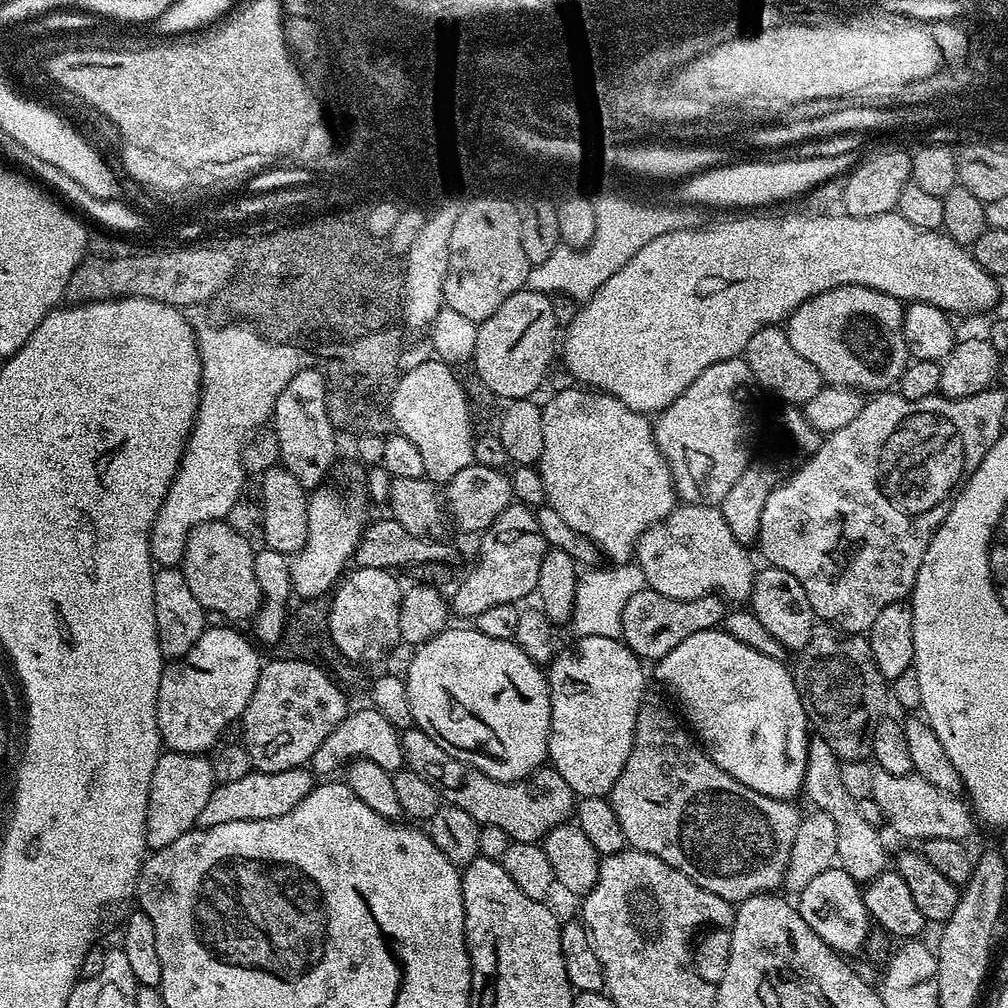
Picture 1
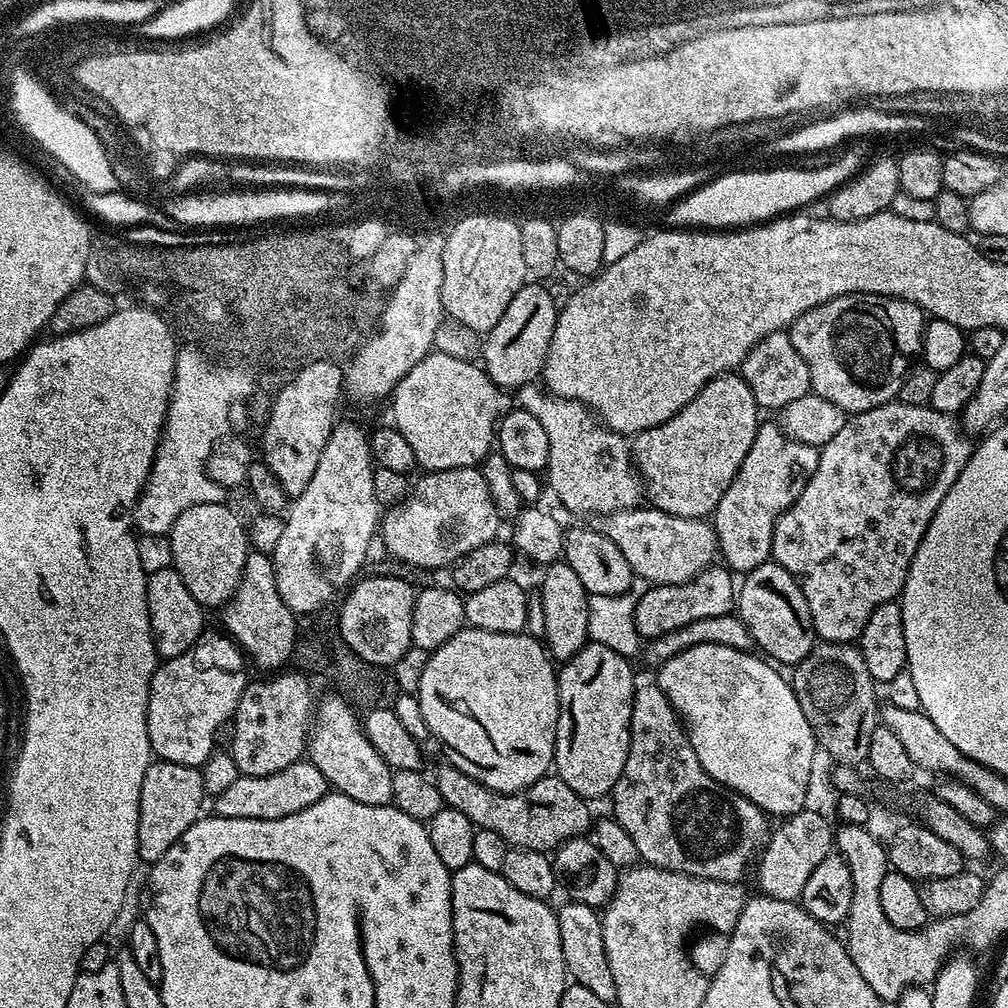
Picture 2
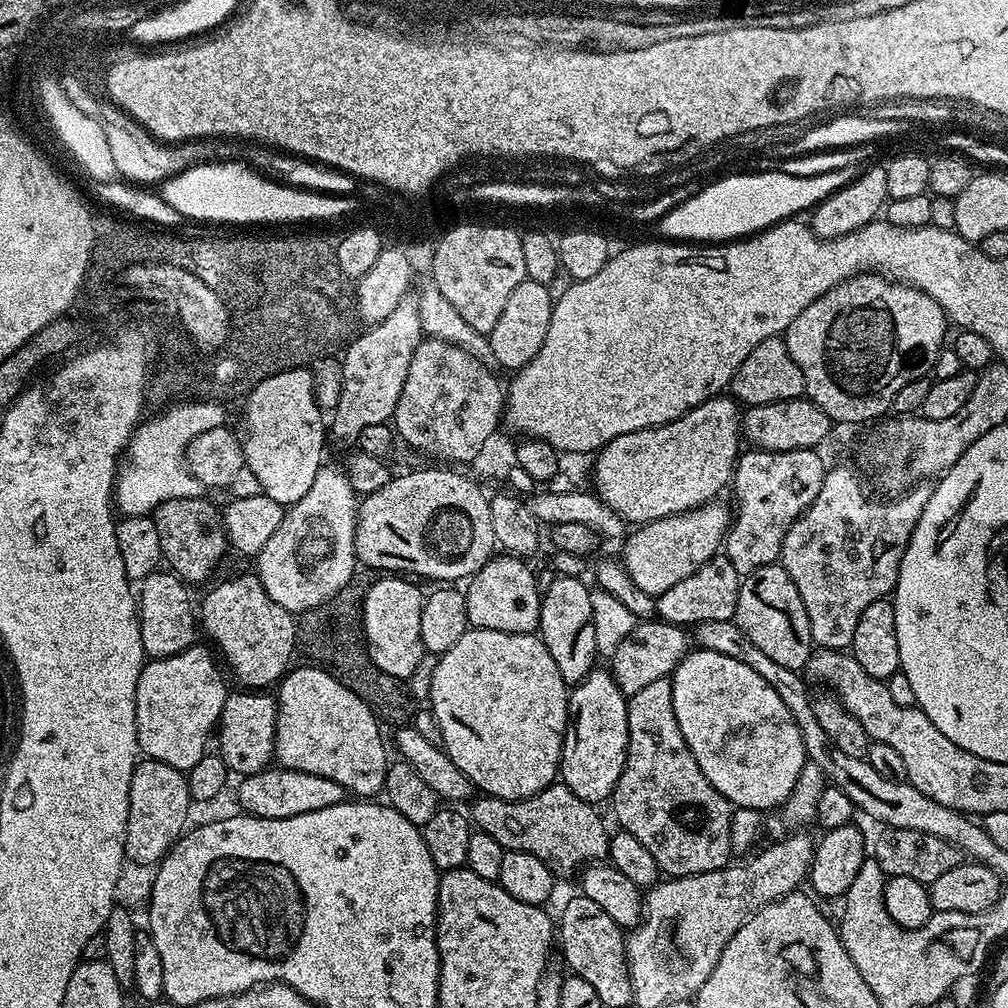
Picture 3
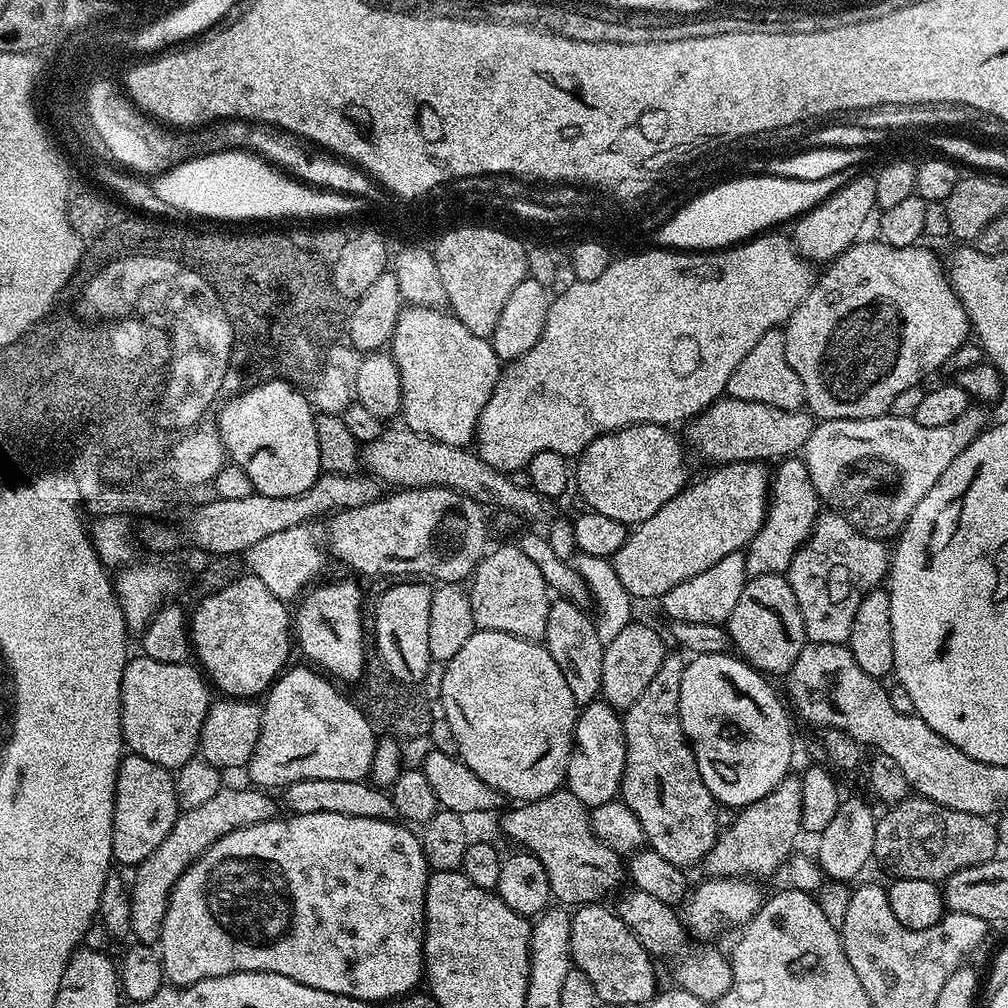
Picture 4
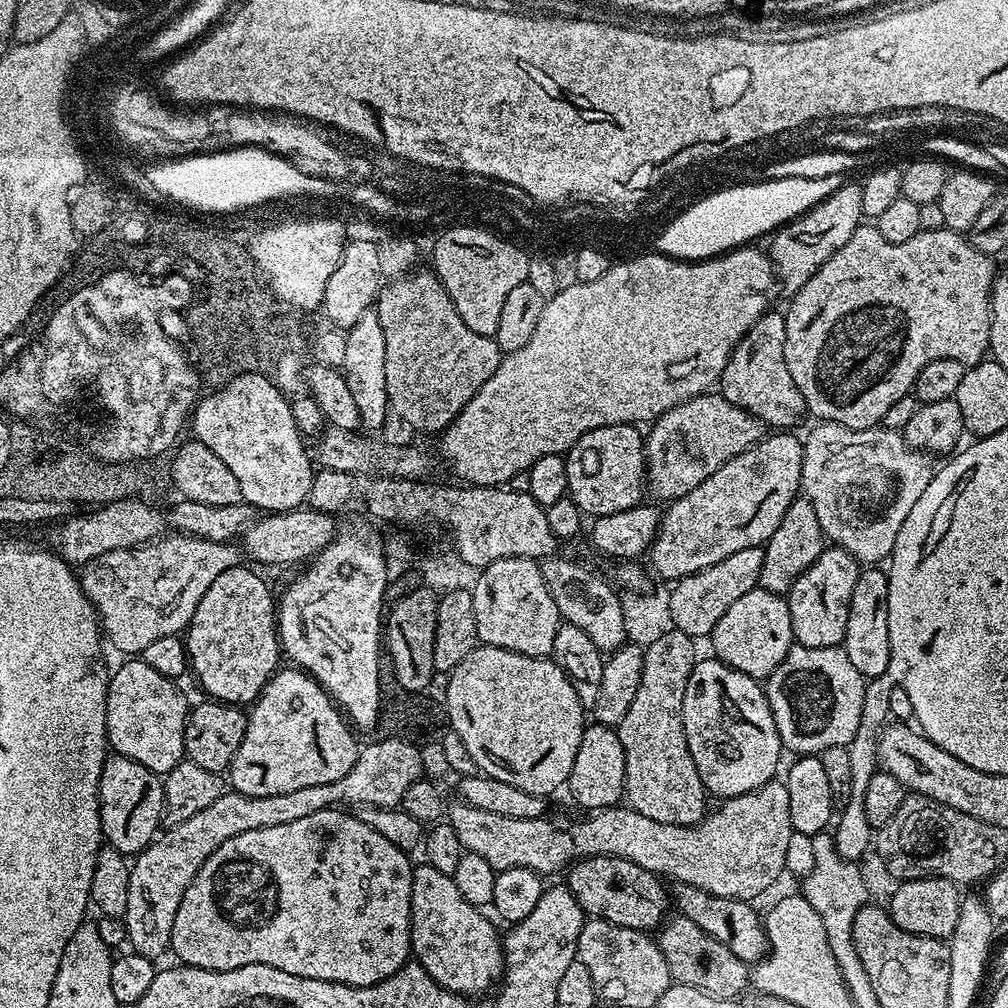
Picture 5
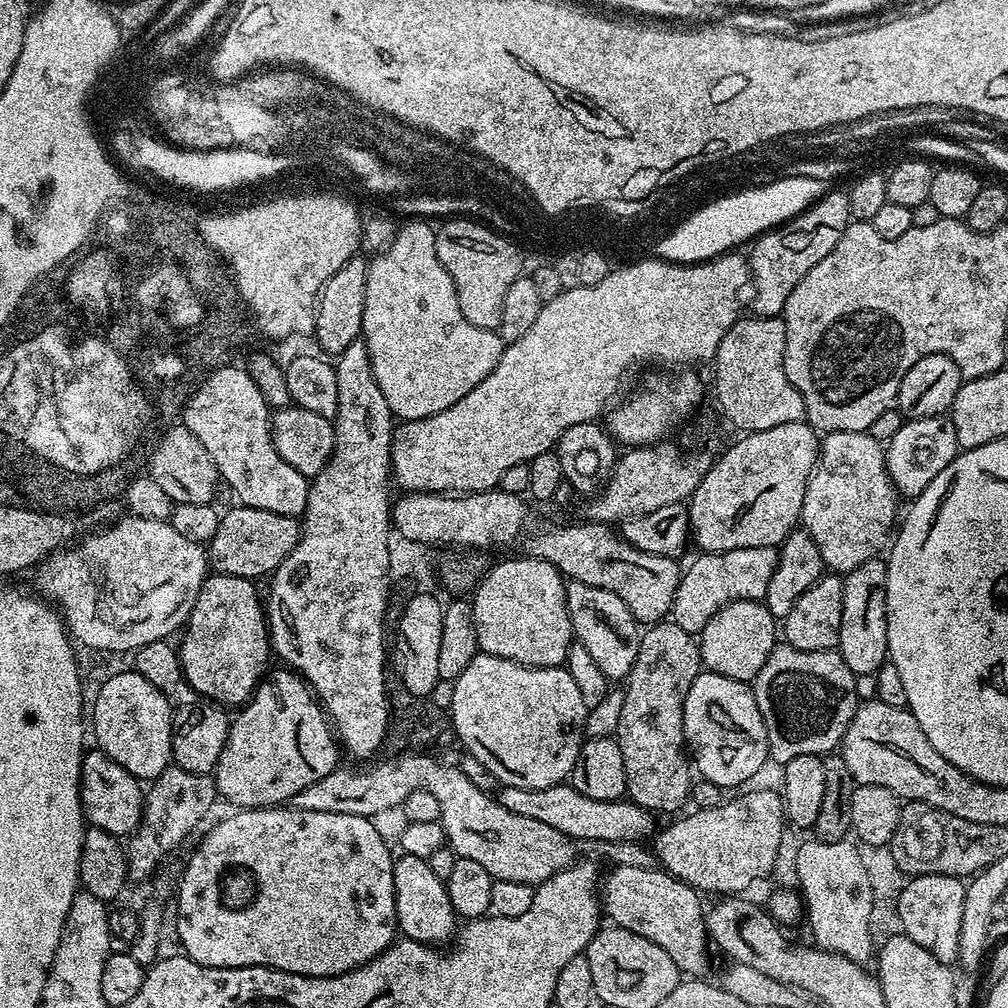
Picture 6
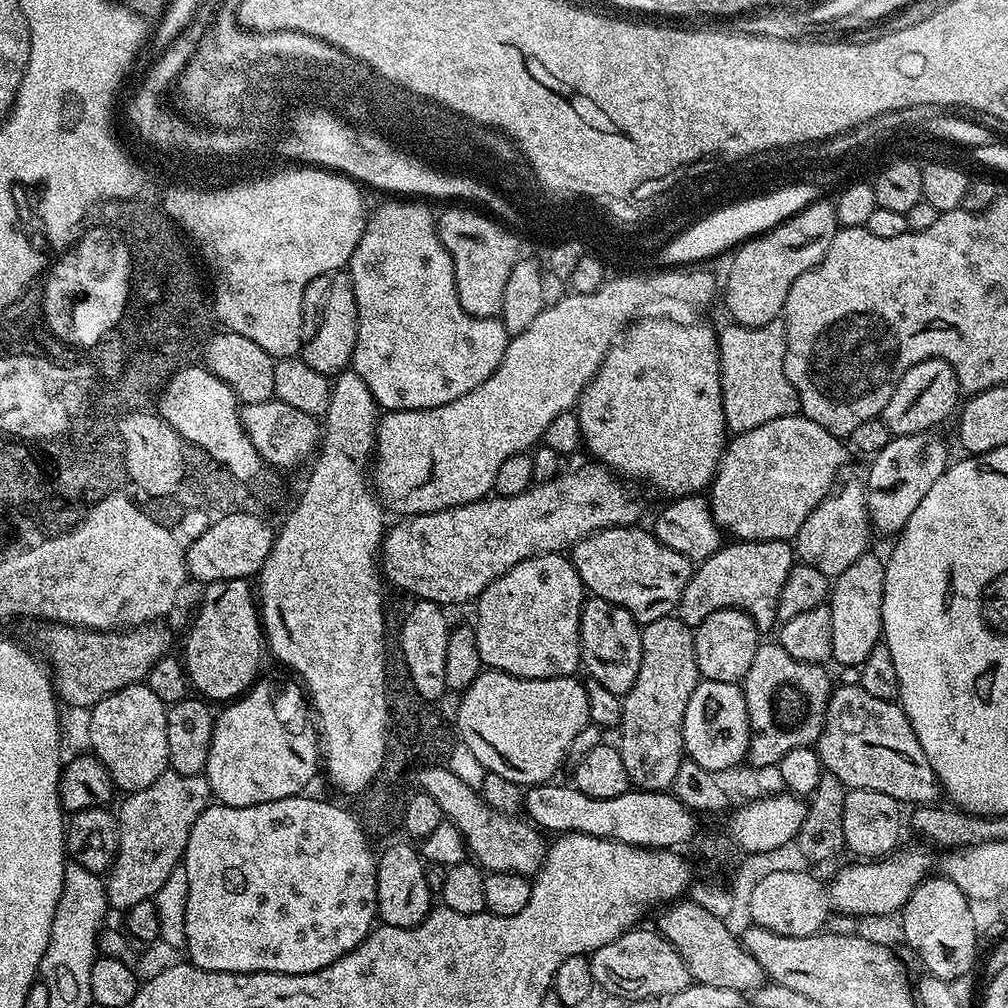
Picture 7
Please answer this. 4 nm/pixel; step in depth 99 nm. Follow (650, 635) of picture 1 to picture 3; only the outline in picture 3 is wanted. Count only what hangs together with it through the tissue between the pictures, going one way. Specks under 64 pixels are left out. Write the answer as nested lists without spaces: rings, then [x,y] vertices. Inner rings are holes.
[[[723,554],[712,556],[708,562],[690,575],[675,583],[670,590],[655,597],[656,615],[670,624],[695,626],[706,622],[732,620],[738,606],[738,594],[742,577]]]

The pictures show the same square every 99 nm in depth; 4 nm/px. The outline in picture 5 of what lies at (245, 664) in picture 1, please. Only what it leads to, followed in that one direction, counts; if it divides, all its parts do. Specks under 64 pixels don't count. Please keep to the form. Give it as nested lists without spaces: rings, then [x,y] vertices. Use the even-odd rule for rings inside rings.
[[[128,658],[109,675],[106,694],[106,734],[109,749],[117,756],[125,756],[146,770],[167,774],[185,759],[184,727],[188,721],[190,704],[176,689],[176,680],[167,680],[158,670],[146,666],[142,658]]]

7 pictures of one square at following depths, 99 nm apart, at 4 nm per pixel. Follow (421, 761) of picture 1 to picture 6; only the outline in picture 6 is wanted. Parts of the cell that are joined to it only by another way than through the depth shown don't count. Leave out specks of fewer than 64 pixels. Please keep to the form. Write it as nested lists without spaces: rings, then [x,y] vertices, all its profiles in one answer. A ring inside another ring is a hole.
[[[620,864],[608,877],[603,877],[602,887],[598,892],[602,905],[602,912],[608,916],[613,925],[625,928],[650,942],[654,946],[662,946],[670,958],[674,958],[674,966],[678,966],[681,973],[692,978],[700,978],[705,975],[708,968],[708,948],[710,949],[710,937],[706,931],[706,908],[700,905],[701,893],[691,888],[686,882],[682,882],[676,876],[671,876],[659,866],[643,868],[640,864]]]

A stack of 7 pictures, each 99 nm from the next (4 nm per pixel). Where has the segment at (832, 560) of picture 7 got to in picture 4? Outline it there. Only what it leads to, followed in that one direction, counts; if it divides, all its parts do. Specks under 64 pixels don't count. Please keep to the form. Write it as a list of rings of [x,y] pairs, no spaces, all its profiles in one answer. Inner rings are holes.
[[[970,406],[946,426],[922,426],[911,416],[898,418],[891,414],[861,420],[822,420],[813,427],[810,438],[806,438],[802,459],[806,470],[810,470],[814,490],[829,509],[839,512],[862,534],[888,542],[899,537],[914,506],[918,506],[934,482],[946,474],[946,466],[950,466],[950,462],[954,462],[954,458],[958,458],[958,454],[989,427],[990,419],[983,411],[987,412],[983,407]]]

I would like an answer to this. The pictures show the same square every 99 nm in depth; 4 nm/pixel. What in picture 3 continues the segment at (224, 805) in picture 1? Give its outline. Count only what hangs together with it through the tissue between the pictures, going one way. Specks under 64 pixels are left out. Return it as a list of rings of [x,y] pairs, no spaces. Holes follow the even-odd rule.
[[[269,766],[263,772],[243,777],[236,796],[245,813],[271,820],[294,818],[298,814],[310,814],[314,810],[326,810],[326,806],[345,803],[344,787],[330,778],[318,774],[306,774],[302,770],[290,770],[279,766]]]

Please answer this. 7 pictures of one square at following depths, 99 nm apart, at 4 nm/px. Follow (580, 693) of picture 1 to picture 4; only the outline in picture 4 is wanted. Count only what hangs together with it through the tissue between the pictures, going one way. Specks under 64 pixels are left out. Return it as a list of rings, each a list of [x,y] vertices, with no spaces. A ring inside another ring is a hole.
[[[603,699],[591,700],[579,709],[572,753],[568,759],[566,788],[590,810],[617,799],[626,766],[626,742],[621,713]]]

